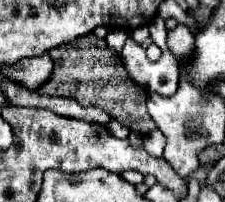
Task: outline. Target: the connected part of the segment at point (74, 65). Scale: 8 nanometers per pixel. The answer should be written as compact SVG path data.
M91 32L89 36L77 38L73 44L63 44L59 48L53 48L49 54L55 62L55 70L51 74L51 80L47 80L37 92L49 96L73 98L83 106L103 108L111 114L111 118L119 120L131 132L139 132L143 136L155 130L155 122L151 120L145 108L147 90L129 78L123 58L117 52L113 52L105 40L97 38Z

